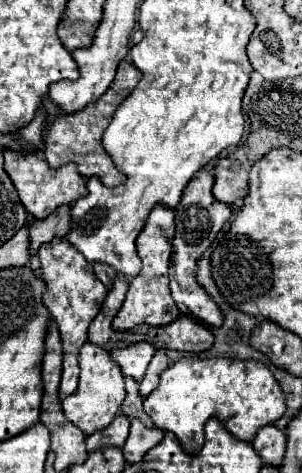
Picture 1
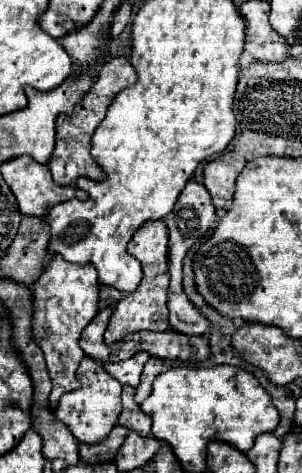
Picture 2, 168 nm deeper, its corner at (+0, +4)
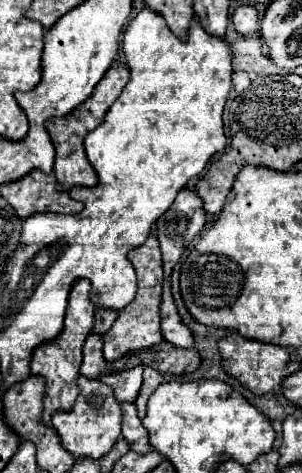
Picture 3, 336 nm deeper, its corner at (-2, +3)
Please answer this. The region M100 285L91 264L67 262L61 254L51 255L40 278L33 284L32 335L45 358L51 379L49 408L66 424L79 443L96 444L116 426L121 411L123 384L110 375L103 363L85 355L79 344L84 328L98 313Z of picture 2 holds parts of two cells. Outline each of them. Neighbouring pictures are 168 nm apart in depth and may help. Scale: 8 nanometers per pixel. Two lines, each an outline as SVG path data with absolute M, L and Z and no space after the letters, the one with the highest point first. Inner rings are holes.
M61 254L51 255L40 278L33 284L34 316L32 335L45 358L51 379L49 408L55 411L60 397L81 386L76 370L85 352L79 344L84 328L98 313L100 285L97 270L91 264L67 262Z
M84 355L78 365L76 377L81 383L80 388L66 392L60 397L55 416L66 424L79 443L96 444L104 440L117 424L123 384L118 383L118 380L105 370L103 363L88 355Z

